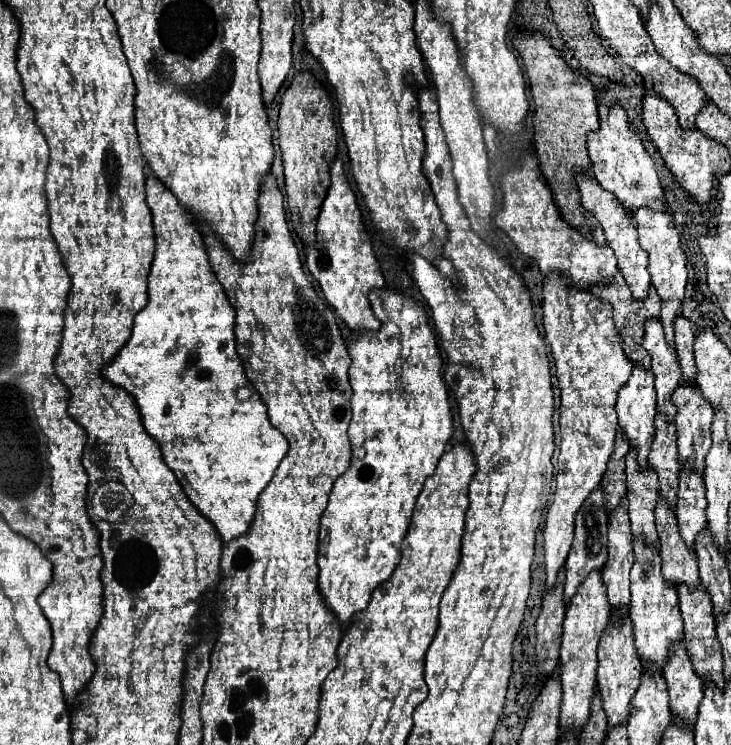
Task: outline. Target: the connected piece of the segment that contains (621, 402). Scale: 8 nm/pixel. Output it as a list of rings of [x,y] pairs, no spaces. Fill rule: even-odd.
[[[634,366],[630,380],[618,394],[616,412],[618,412],[618,424],[620,424],[622,432],[626,434],[630,446],[636,450],[636,462],[638,462],[640,470],[648,468],[648,452],[650,452],[650,444],[654,438],[654,416],[656,416],[654,376],[650,370],[640,370],[638,366]]]

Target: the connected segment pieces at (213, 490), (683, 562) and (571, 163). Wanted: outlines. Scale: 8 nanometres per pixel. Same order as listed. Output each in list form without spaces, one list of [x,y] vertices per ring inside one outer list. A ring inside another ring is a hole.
[[[154,176],[146,180],[146,204],[152,210],[156,232],[156,252],[148,278],[150,298],[146,308],[142,308],[134,318],[132,338],[102,370],[102,374],[108,382],[134,396],[146,432],[158,440],[164,462],[176,474],[186,496],[194,502],[200,514],[214,522],[222,540],[230,542],[250,528],[258,496],[272,480],[280,460],[286,456],[288,440],[270,424],[260,394],[246,378],[242,358],[236,352],[236,310],[210,266],[202,234],[178,204],[176,196],[172,196],[172,192]],[[238,388],[250,388],[252,396],[240,400],[236,394]]]
[[[664,498],[656,506],[656,528],[660,536],[660,558],[662,558],[662,576],[672,588],[686,584],[688,590],[700,588],[698,562],[694,550],[684,546],[684,540],[678,534],[674,510],[664,506]]]
[[[514,34],[512,44],[522,56],[530,80],[530,92],[536,104],[534,146],[536,146],[540,170],[546,176],[546,182],[552,190],[554,204],[564,222],[568,222],[574,230],[578,230],[584,238],[592,240],[594,244],[606,246],[608,242],[604,238],[602,226],[580,204],[576,176],[572,174],[574,170],[576,172],[590,170],[586,140],[588,140],[588,132],[594,132],[600,126],[594,86],[590,80],[586,80],[586,76],[570,70],[566,62],[560,58],[560,54],[540,34]]]

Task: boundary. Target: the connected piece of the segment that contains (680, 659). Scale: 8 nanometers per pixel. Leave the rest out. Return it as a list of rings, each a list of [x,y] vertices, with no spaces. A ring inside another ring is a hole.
[[[684,642],[676,646],[672,662],[668,662],[664,668],[664,678],[670,692],[672,720],[680,728],[694,728],[698,720],[698,706],[704,694],[704,682],[700,682],[700,676],[692,670],[688,654],[684,654]]]

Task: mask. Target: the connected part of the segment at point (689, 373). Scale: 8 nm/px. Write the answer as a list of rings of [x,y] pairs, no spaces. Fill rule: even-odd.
[[[678,316],[676,318],[676,352],[678,352],[678,364],[682,368],[682,378],[684,382],[692,384],[696,376],[696,362],[694,362],[694,326],[688,318]]]

